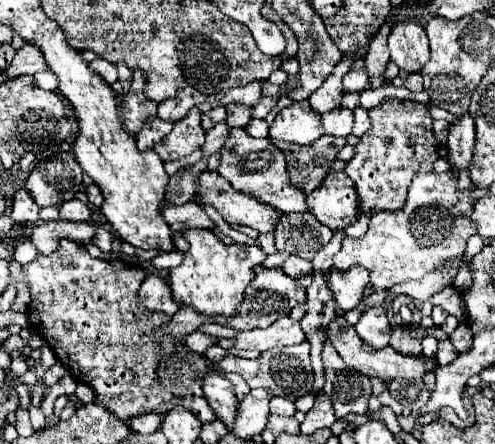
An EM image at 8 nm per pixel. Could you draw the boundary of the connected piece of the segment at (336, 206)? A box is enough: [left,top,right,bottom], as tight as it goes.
[306,160,358,230]

